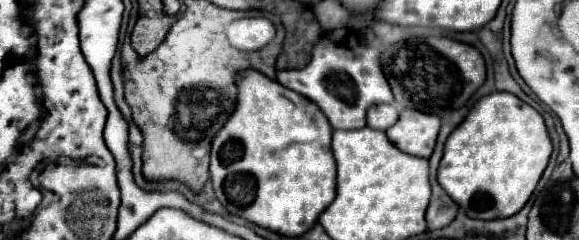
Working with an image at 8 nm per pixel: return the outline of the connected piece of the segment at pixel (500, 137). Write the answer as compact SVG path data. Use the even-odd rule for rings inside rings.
M491 92L481 100L477 100L477 104L469 110L465 120L449 134L437 170L437 180L467 216L479 220L491 220L497 216L507 218L509 214L517 214L529 200L543 170L547 168L551 152L553 146L543 116L535 108L519 100L515 94Z

